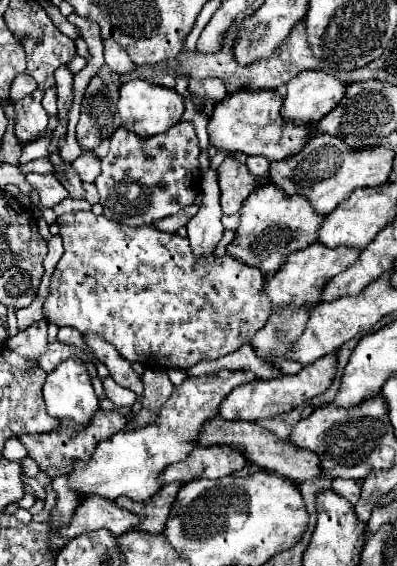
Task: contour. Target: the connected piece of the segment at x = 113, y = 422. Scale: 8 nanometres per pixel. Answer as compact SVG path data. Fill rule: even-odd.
M98 410L92 418L92 422L88 426L74 426L70 420L60 420L60 428L54 430L54 432L48 432L48 434L20 434L18 440L20 444L24 444L24 448L28 450L28 458L36 460L40 470L46 472L48 478L58 478L60 474L64 474L64 470L70 470L72 468L72 462L78 460L78 458L90 458L96 444L100 440L106 440L110 436L114 436L116 432L120 430L126 430L126 424L128 424L128 416L120 416L116 412L104 412L104 410Z

